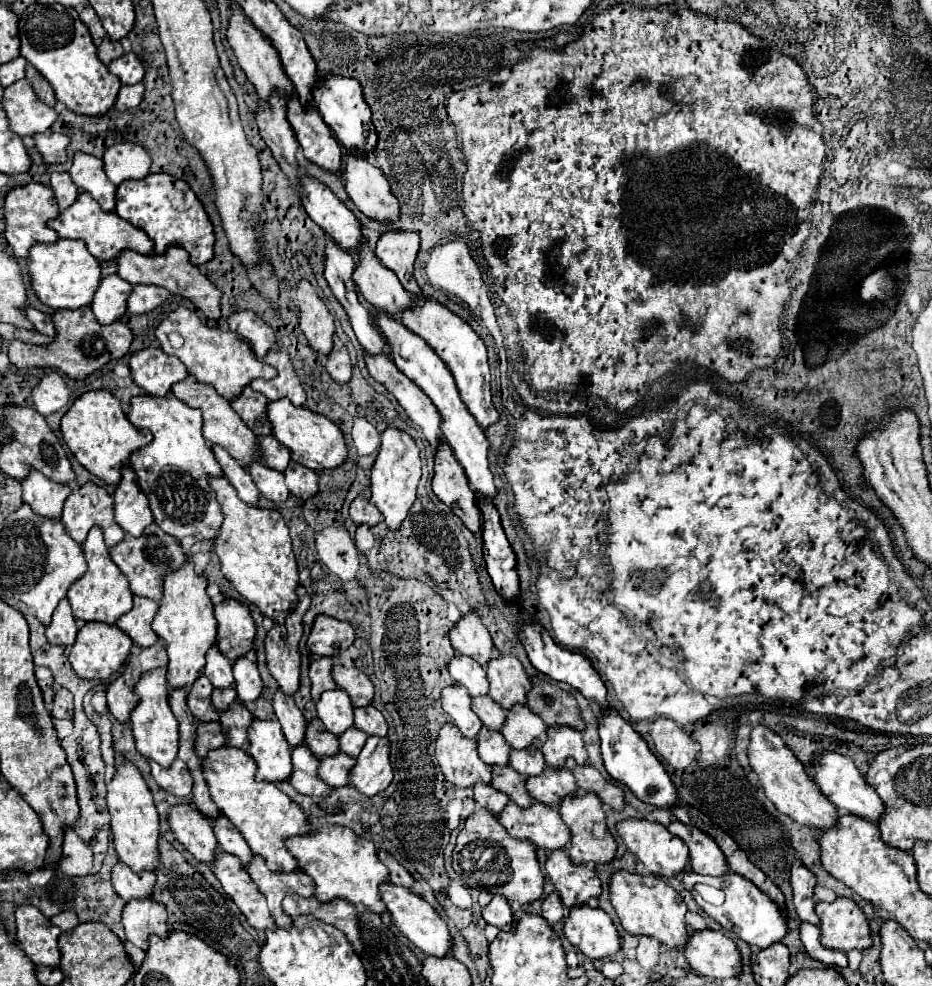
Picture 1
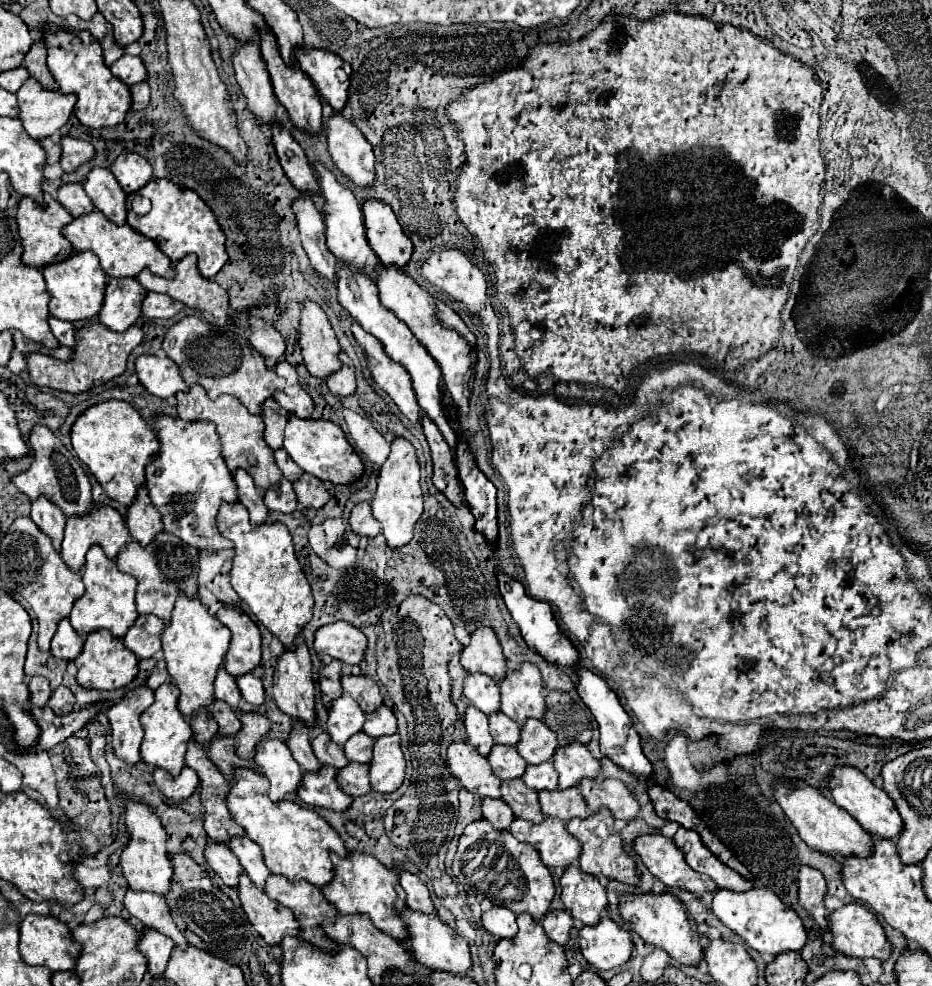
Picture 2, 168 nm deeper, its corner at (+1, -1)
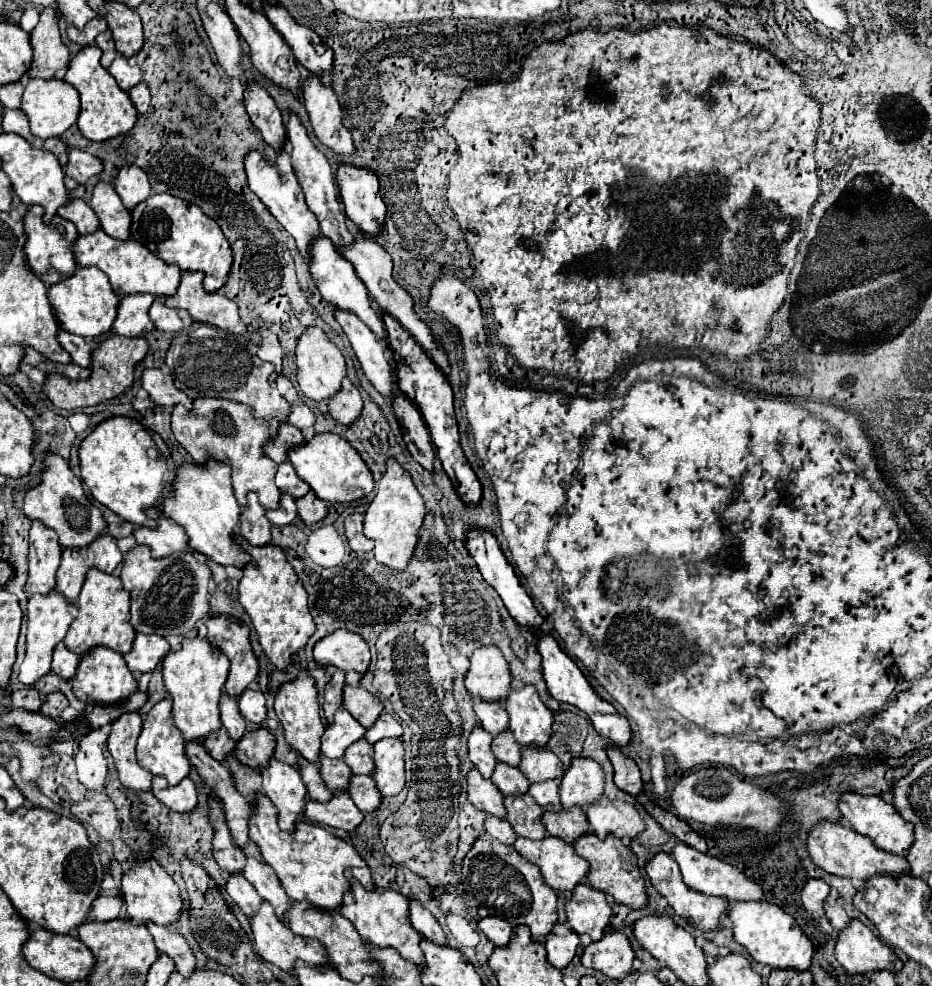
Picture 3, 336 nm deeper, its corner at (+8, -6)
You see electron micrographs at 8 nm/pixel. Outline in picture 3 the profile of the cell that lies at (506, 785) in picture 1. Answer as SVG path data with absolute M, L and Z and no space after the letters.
M530 795L522 797L506 797L504 805L508 809L508 823L520 837L540 841L546 837L546 829L542 825L542 809Z

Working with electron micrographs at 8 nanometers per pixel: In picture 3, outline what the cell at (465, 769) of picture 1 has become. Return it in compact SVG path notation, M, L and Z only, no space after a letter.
M476 769L468 773L468 801L488 815L506 819L504 795L490 779L484 779Z

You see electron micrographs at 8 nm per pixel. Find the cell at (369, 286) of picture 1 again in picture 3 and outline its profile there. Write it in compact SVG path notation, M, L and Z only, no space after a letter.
M290 113L288 123L286 123L286 137L290 141L290 149L292 149L292 167L294 173L298 177L298 183L306 195L306 203L310 207L310 211L318 217L320 221L320 231L332 239L332 243L336 247L340 245L348 245L354 241L352 233L348 231L348 223L346 223L346 215L342 213L342 205L338 201L338 187L336 187L336 177L332 173L332 167L328 165L328 159L322 151L316 149L316 145L312 143L312 139L308 137L306 127L302 125L302 121L298 119L296 113Z

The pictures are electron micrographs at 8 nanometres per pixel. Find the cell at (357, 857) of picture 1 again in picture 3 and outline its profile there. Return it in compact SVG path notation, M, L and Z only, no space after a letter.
M352 883L352 893L346 893L344 905L338 909L340 915L352 921L360 937L370 943L372 947L392 947L396 949L404 959L412 961L414 965L424 965L424 957L420 951L422 935L412 929L412 923L408 921L408 899L396 891L366 891L360 883Z

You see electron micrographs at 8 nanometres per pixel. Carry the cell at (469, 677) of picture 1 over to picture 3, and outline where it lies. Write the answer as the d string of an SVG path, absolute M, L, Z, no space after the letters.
M476 699L474 701L474 711L476 711L478 719L480 719L482 729L488 731L492 737L496 737L504 729L508 729L508 713L506 713L502 701L488 703L488 701Z

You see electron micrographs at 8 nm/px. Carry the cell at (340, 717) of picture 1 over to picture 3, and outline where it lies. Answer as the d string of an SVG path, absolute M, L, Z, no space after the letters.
M340 707L334 715L334 723L328 725L328 729L322 735L320 751L326 757L342 759L348 745L352 745L354 741L364 737L364 733L366 733L366 729L344 707Z

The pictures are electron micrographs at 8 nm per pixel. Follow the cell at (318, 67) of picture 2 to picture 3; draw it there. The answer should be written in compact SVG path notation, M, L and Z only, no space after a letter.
M276 3L264 5L264 13L272 21L272 25L280 31L280 35L286 39L286 43L292 47L300 65L304 65L310 73L316 75L322 75L322 71L328 73L332 71L332 49L324 45L322 39L308 27L298 25L288 13L288 9Z

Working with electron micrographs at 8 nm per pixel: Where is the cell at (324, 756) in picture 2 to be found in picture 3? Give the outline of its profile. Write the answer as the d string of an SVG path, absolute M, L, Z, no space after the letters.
M320 755L320 773L326 781L326 787L332 791L332 795L346 791L350 785L352 771L342 759L328 759Z

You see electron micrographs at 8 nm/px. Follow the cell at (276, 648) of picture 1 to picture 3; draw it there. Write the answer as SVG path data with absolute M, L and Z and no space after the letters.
M300 669L296 681L280 687L276 701L274 701L274 709L284 727L286 743L296 753L300 753L304 759L318 763L320 761L320 737L324 733L324 725L320 721L320 707L318 707L318 693L314 687L314 679L304 669Z

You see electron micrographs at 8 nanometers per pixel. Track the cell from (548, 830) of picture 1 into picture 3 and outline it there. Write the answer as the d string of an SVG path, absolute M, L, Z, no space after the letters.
M518 837L514 849L538 865L546 883L558 893L570 895L572 889L588 875L588 861L578 857L574 847L558 837L546 837L542 841Z

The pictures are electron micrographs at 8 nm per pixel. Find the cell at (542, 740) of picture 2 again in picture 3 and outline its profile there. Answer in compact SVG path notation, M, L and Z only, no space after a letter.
M522 747L520 771L528 777L530 783L542 783L548 779L562 779L564 767L560 759L548 749Z

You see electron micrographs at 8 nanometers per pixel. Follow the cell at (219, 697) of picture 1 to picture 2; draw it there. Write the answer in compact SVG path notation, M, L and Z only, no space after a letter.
M215 700L211 708L217 724L219 724L219 734L221 736L233 736L235 732L241 730L241 720L235 712L231 712L231 706L227 706L223 700Z

